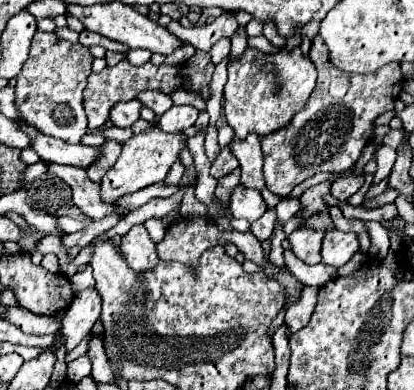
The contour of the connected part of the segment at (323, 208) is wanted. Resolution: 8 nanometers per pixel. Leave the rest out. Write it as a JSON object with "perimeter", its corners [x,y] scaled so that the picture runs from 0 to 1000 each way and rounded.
{"perimeter":[[[780,464],[761,479],[746,479],[732,490],[732,500],[722,505],[727,515],[727,541],[713,546],[708,562],[722,567],[722,582],[742,582],[756,592],[804,592],[804,562],[795,551],[795,526],[785,515],[785,500],[800,495],[800,469]]]}

